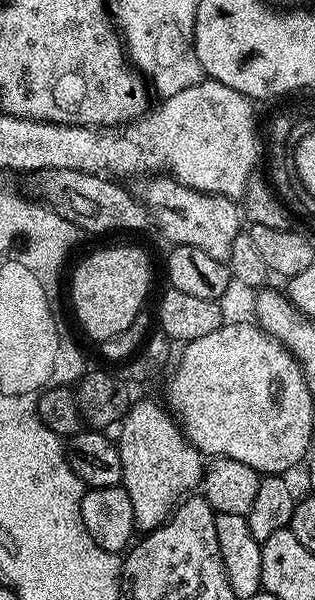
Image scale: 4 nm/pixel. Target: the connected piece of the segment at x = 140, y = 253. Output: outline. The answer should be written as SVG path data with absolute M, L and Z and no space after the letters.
M101 248L98 252L90 254L86 260L81 260L77 264L77 269L73 272L73 281L69 284L69 296L73 299L73 312L77 315L77 320L81 323L81 328L90 336L94 342L100 342L111 338L114 334L120 334L123 330L127 330L127 326L131 326L131 322L135 322L137 316L142 315L145 299L149 296L149 287L153 284L153 268L149 265L149 256L141 248Z

